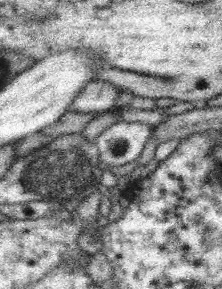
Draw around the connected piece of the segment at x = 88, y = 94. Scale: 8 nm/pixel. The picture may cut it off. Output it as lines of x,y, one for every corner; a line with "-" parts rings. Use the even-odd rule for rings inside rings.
92,80
91,83
84,84
83,91
76,96
75,103
72,103
68,111
98,114
114,111
118,108
116,99
121,92
110,81

